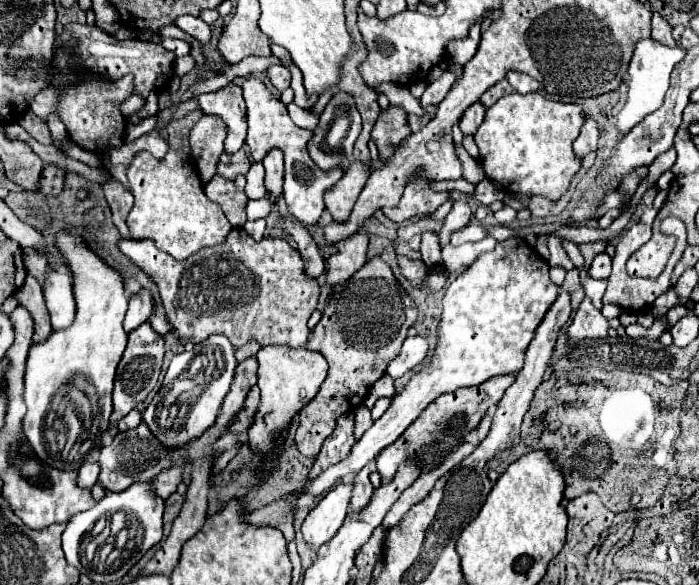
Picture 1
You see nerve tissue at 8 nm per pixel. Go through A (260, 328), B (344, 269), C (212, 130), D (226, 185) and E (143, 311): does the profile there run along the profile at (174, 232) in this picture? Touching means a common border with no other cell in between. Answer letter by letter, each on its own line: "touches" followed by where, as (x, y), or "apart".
A: touches (172, 255)
B: apart
C: touches (198, 176)
D: touches (218, 206)
E: apart

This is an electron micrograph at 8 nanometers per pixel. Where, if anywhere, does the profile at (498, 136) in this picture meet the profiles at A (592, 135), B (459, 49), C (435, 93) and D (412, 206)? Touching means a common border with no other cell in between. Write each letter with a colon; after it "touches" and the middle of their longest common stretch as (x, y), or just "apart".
A: touches (576, 138)
B: apart
C: apart
D: apart

